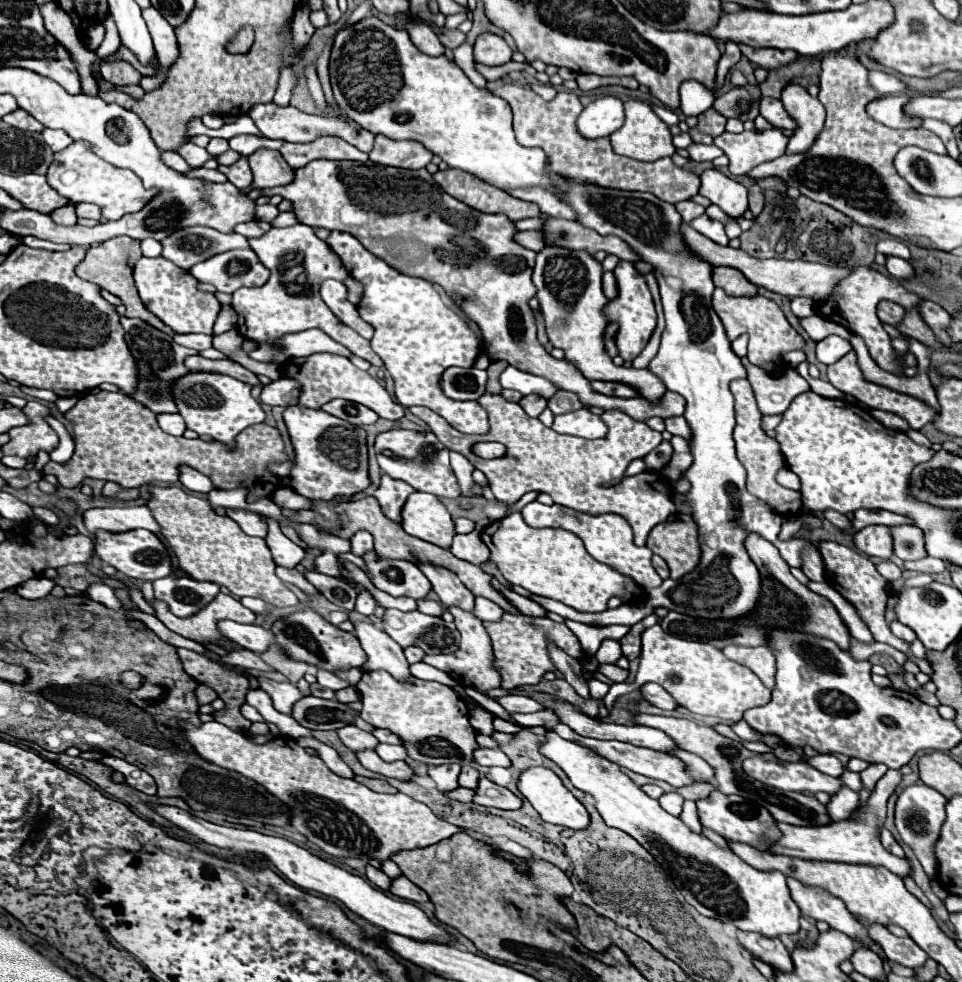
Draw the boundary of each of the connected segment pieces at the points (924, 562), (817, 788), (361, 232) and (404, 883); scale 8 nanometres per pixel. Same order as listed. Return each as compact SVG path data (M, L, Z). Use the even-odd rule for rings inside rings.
M926 556L926 558L916 560L916 562L904 562L904 568L906 568L906 570L916 570L916 572L936 574L936 572L942 572L946 566L944 566L944 564L940 564L940 560Z
M752 756L744 762L744 770L748 776L764 782L766 786L792 790L792 792L812 792L812 794L828 792L832 796L842 786L848 786L854 792L860 792L862 788L858 772L844 770L840 778L834 778L828 774L820 774L818 770L802 762L782 764L776 760L764 760L760 756Z
M312 160L308 166L294 170L294 180L288 186L262 190L262 196L274 194L292 202L292 212L300 224L348 232L400 274L424 278L442 286L466 318L478 324L490 360L506 360L524 372L544 376L558 388L576 392L586 406L600 406L604 410L620 408L636 420L683 415L686 401L676 396L676 392L666 392L660 404L650 404L644 398L624 400L604 396L594 392L590 382L570 362L552 358L536 338L536 324L528 306L528 300L536 296L536 286L530 280L536 252L514 242L516 228L504 214L472 210L442 192L428 170L412 172L388 166L382 168L372 162ZM404 234L414 236L422 246L424 252L418 252L418 260L404 260L398 252L390 252L388 240Z
M406 876L394 878L392 886L390 886L390 892L398 898L404 898L404 900L410 900L410 902L416 902L416 904L428 902L428 894L424 890L420 890L416 884L412 884Z

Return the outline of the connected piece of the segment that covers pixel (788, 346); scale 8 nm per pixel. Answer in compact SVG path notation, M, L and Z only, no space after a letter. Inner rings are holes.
M716 288L712 294L712 308L716 310L718 318L722 320L724 328L726 328L726 336L730 342L734 342L740 334L748 334L748 360L752 364L762 366L769 374L781 369L779 364L782 364L784 352L804 348L804 340L788 324L784 312L778 308L778 304L760 296L760 294L736 298L736 296L728 296L724 290Z

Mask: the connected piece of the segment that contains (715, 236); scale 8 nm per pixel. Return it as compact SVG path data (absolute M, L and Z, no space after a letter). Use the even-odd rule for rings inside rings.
M706 214L694 218L694 220L690 222L690 226L692 226L694 230L698 230L700 234L704 234L706 238L710 238L712 242L716 242L716 244L722 244L722 246L728 244L728 236L726 236L726 232L724 232L724 226L722 226L720 222L716 222L716 220L710 220Z

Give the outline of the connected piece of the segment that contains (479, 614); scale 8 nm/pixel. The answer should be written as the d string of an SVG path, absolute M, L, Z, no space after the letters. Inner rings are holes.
M476 596L472 612L474 612L476 618L480 618L480 620L492 620L492 622L496 622L502 616L502 608L498 604L494 604L488 598L480 598L480 596Z

